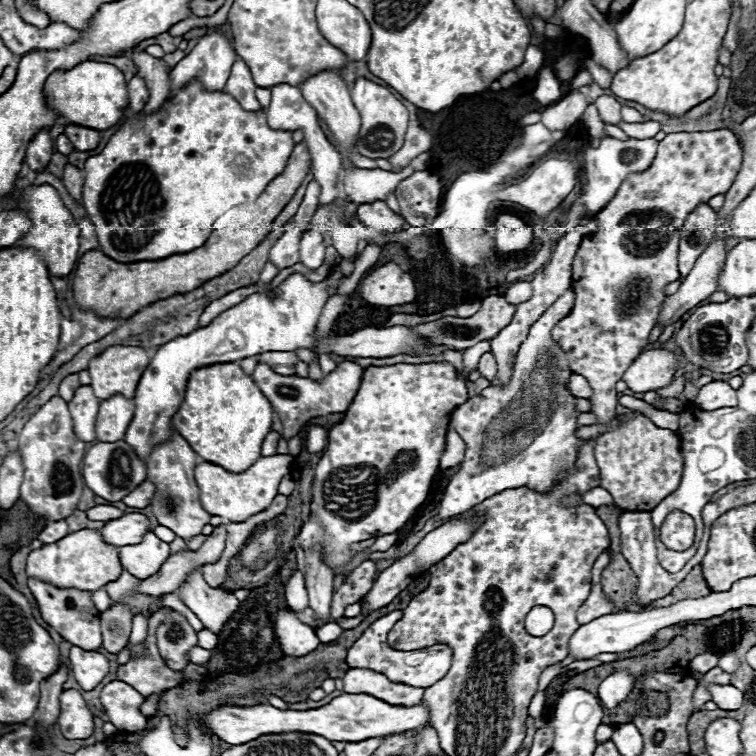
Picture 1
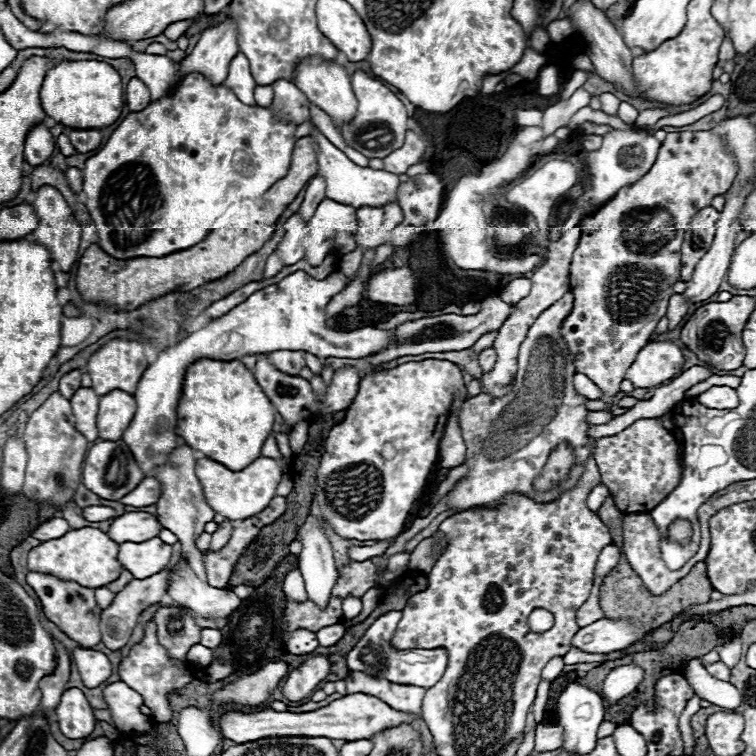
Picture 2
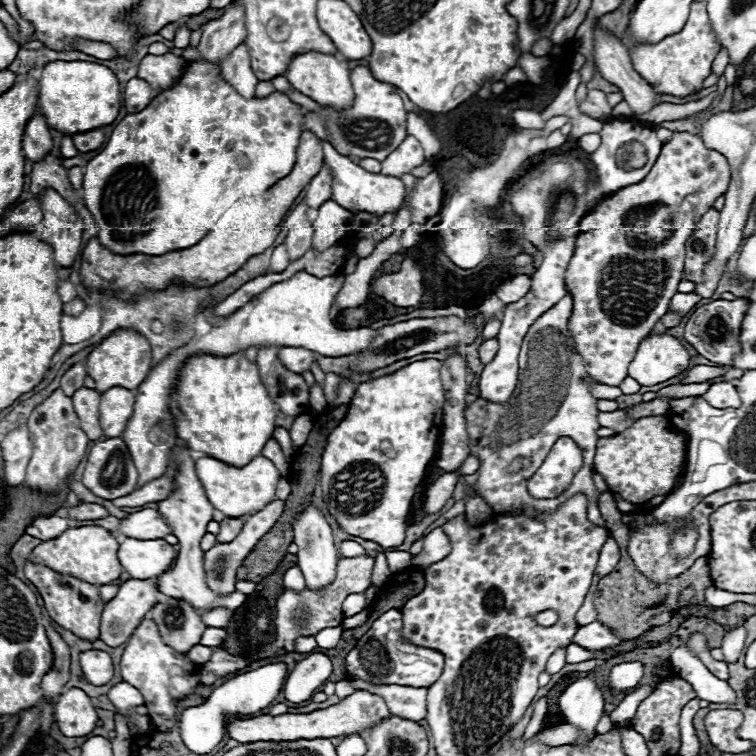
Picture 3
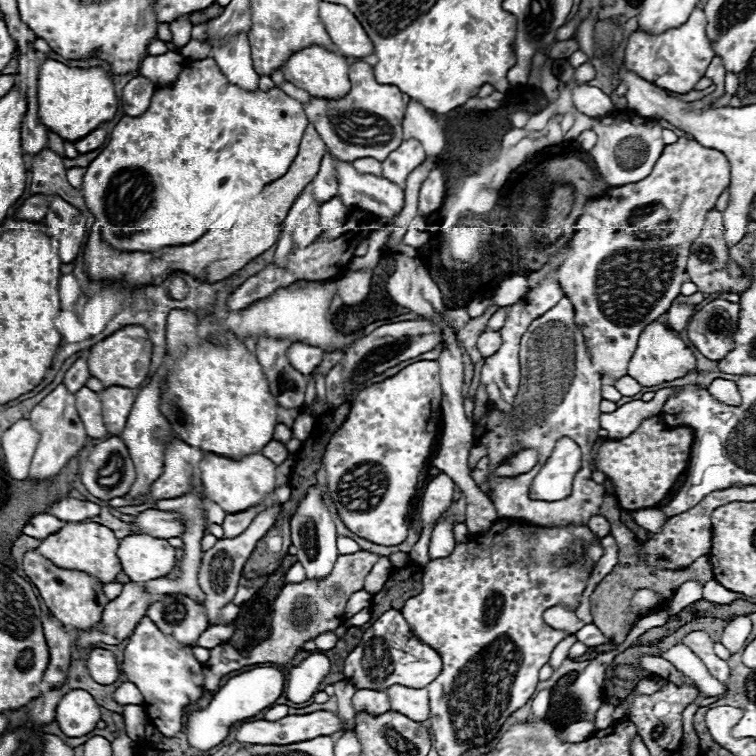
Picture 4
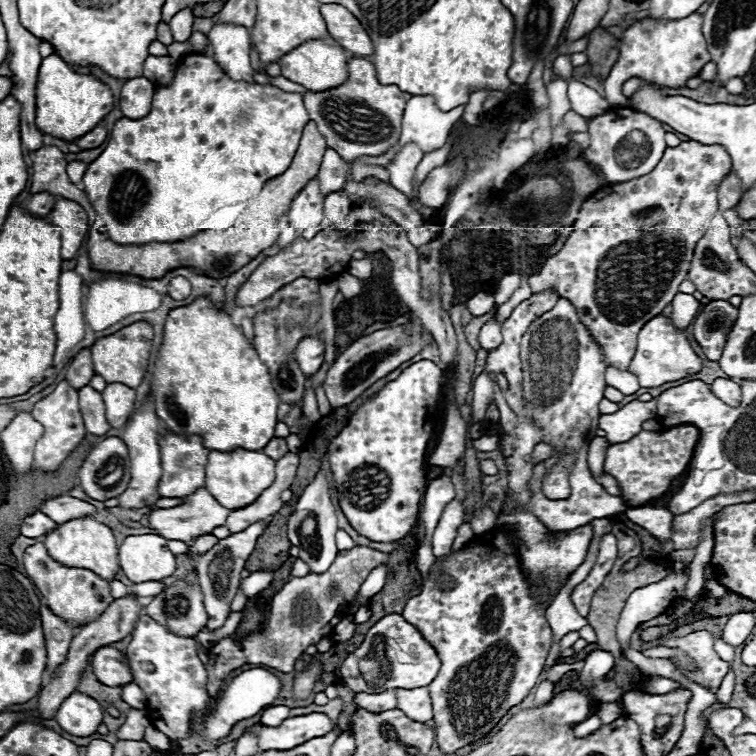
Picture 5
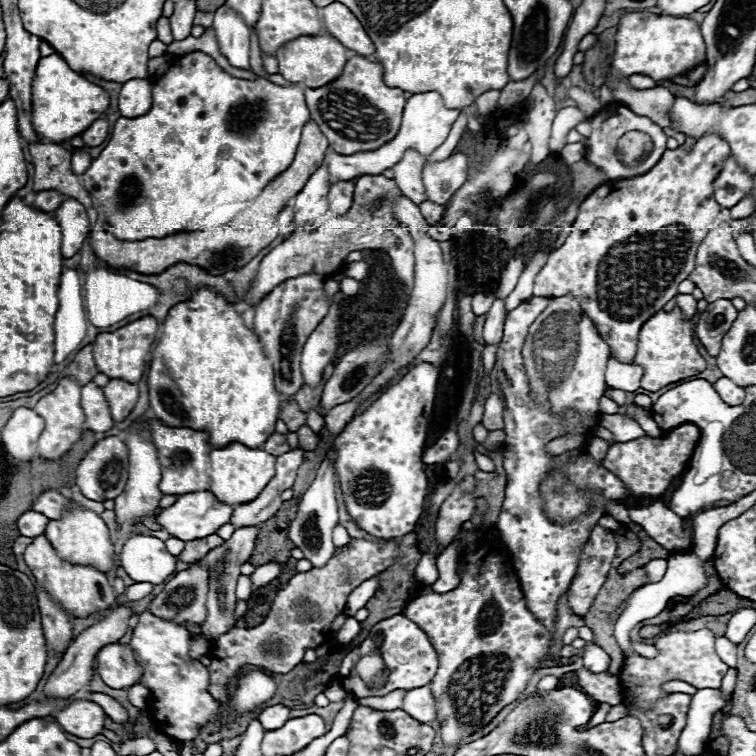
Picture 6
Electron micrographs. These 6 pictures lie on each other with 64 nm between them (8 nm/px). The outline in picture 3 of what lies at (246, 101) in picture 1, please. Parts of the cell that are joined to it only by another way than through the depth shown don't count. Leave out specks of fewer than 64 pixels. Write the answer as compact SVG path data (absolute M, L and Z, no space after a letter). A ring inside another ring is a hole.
M240 44L222 60L222 76L228 84L232 84L242 96L254 96L258 78L250 68L250 54L246 44Z

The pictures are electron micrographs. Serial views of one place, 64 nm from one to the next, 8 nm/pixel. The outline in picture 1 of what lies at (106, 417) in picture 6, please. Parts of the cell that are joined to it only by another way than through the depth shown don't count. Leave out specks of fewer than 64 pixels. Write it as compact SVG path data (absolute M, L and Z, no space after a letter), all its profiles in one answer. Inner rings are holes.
M80 386L74 392L74 398L68 402L68 408L74 418L74 432L80 440L92 442L96 438L94 422L98 414L98 404L100 400L94 396L90 386Z

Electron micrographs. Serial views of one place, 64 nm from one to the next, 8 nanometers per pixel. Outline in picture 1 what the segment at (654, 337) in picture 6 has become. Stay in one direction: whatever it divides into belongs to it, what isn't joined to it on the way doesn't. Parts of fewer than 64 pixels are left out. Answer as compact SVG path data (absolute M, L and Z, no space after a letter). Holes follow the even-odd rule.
M652 348L642 352L624 374L624 382L632 392L650 392L668 386L678 368L678 354L668 348Z

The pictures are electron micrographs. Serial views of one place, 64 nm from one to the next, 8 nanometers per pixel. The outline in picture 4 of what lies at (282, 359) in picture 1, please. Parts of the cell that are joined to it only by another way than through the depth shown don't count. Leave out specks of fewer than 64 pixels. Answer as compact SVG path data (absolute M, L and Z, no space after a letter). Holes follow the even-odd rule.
M302 342L292 344L288 350L290 364L294 364L294 368L298 368L302 374L312 374L322 362L322 356L324 356L322 348L312 344L302 344Z

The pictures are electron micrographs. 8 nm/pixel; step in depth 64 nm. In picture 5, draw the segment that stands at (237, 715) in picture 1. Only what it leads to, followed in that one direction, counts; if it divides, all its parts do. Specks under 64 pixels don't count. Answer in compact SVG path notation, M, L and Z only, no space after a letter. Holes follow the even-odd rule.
M394 690L382 692L382 694L356 694L354 702L358 708L366 708L368 712L384 712L384 710L395 709L397 706L397 697ZM306 714L286 718L278 728L260 726L260 750L292 750L312 738L324 736L334 728L334 722L326 714Z

